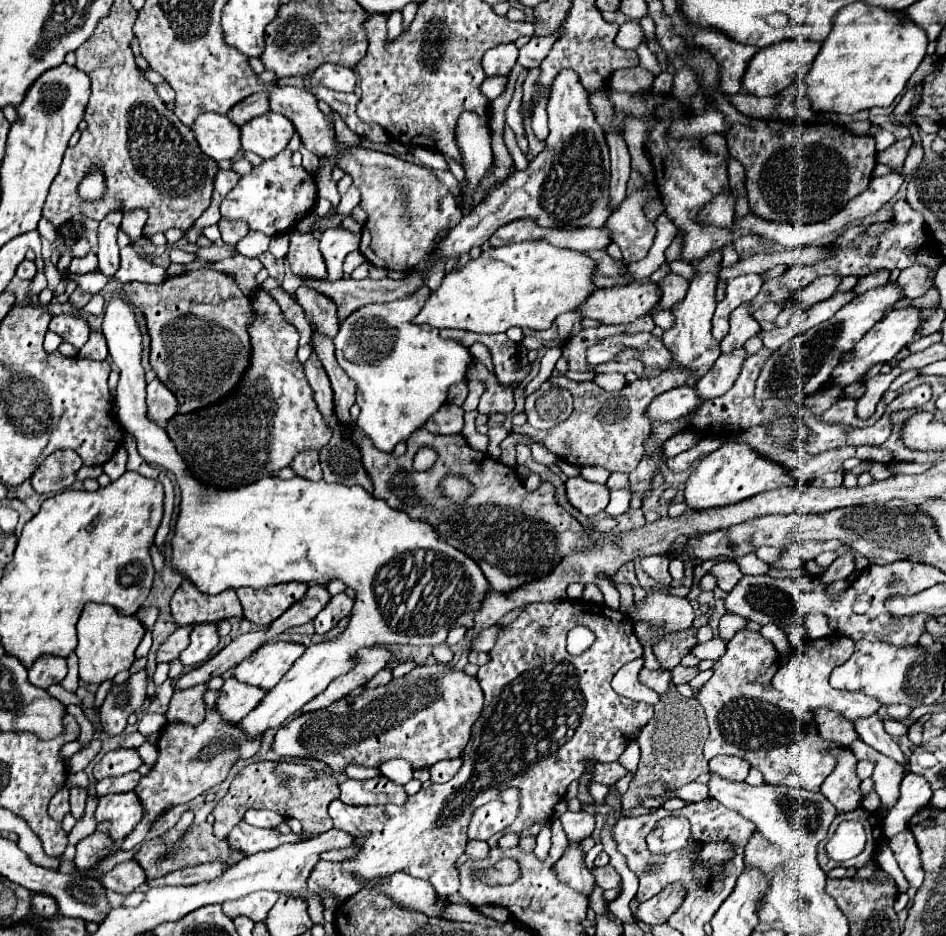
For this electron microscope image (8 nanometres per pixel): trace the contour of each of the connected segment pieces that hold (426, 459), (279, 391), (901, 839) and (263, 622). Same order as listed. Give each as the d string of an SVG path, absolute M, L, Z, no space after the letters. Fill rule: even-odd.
M421 448L415 455L413 469L416 471L425 471L431 468L437 459L437 453L431 448Z
M257 292L251 298L251 302L257 312L257 320L249 326L253 344L253 364L243 376L233 398L227 398L225 402L219 402L211 408L203 408L199 412L177 414L167 422L165 428L177 450L189 462L189 470L193 472L193 476L219 488L237 488L241 484L251 484L265 476L271 476L271 472L289 466L297 452L307 448L319 452L319 446L325 446L331 438L331 430L321 412L317 410L317 404L313 402L313 392L305 382L303 364L297 362L295 356L299 342L295 326L289 326L281 318L281 308L277 306L277 302L273 302L273 298L267 292Z
M903 830L895 834L889 840L889 848L893 850L893 856L903 870L905 878L913 888L919 888L923 882L923 868L921 868L921 858L919 858L919 848L917 842L911 834L911 830Z
M287 582L281 586L269 586L261 590L239 588L237 598L243 606L243 614L249 622L259 626L269 626L275 618L279 618L291 604L305 596L307 584L303 582Z

